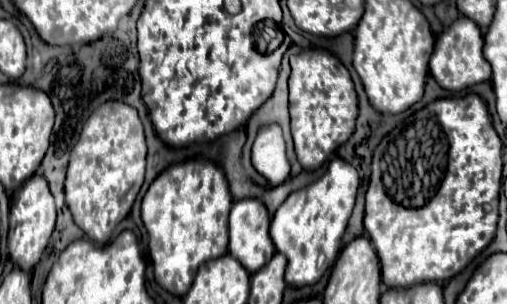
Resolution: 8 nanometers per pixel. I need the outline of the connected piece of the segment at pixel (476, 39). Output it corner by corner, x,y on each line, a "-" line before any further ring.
461,17
449,29
445,29
441,33
441,37
437,39
435,51
429,61
429,71
435,77
435,81
447,91
463,91
471,85
489,81
491,65
483,59
481,49
483,49
483,35
481,35
479,27
471,19

